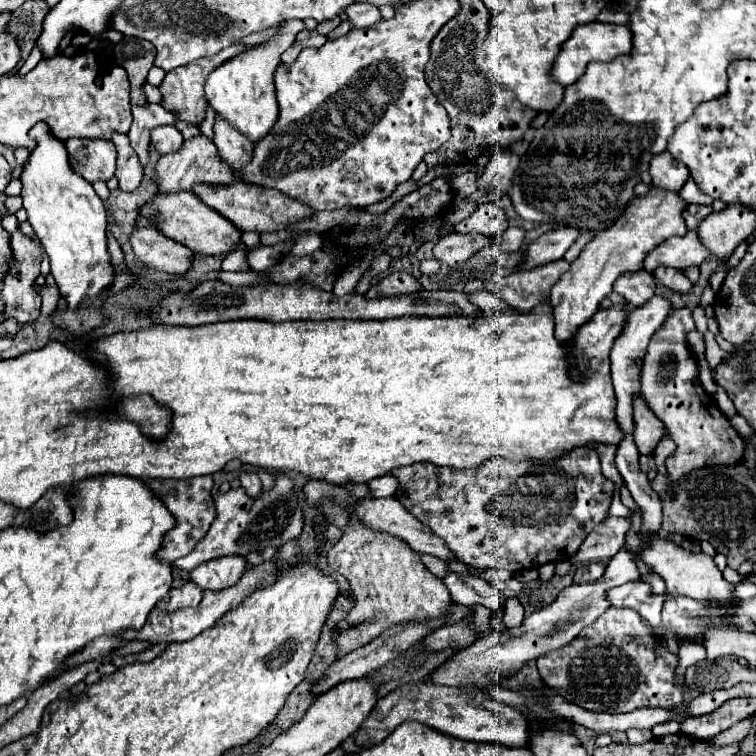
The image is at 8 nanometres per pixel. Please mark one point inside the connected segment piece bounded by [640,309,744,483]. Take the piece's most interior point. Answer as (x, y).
(703, 436)

